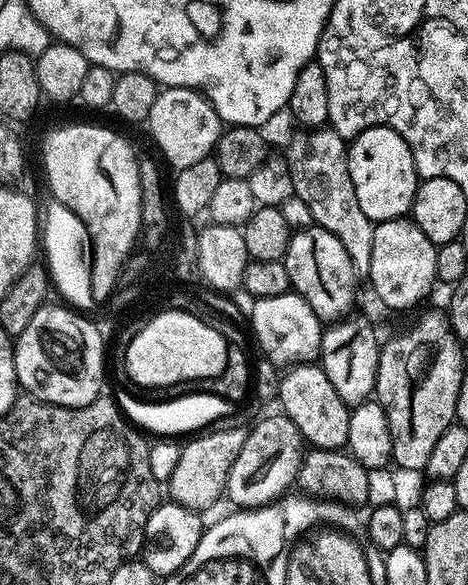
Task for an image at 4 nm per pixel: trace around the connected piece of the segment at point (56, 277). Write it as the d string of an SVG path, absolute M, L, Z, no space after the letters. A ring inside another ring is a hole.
M51 199L50 204L45 205L46 220L42 224L42 250L46 252L46 269L53 284L55 293L58 292L60 297L67 305L81 312L91 311L91 307L95 307L96 302L92 298L91 284L91 246L88 238L87 228L80 220L79 216L68 210L63 203L58 200Z

